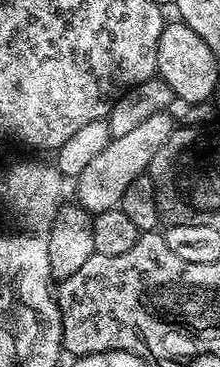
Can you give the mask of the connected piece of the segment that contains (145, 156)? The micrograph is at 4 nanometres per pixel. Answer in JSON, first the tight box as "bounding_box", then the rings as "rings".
{"bounding_box":[74,111,174,214],"rings":[[[171,111],[153,114],[146,118],[146,122],[141,122],[134,130],[129,130],[123,138],[109,139],[106,150],[101,150],[74,180],[75,203],[81,204],[93,214],[117,207],[122,194],[126,194],[126,189],[130,187],[130,182],[145,175],[152,167],[154,154],[158,154],[158,150],[166,146],[166,138],[170,138],[174,130],[172,115]]]}

